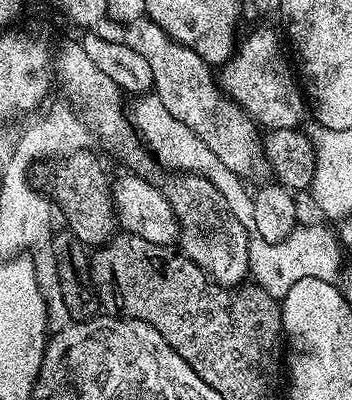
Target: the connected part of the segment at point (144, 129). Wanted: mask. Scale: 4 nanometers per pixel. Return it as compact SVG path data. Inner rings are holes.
M143 94L136 100L139 101L135 104L134 127L141 140L143 136L144 142L155 151L160 162L167 168L179 168L175 170L180 173L203 176L206 180L211 180L213 186L223 195L227 209L235 215L237 222L243 221L243 204L239 204L239 188L244 184L244 181L232 174L220 162L217 154L213 154L213 150L209 150L209 146L205 146L205 142L201 142L197 133L189 130L189 126L185 126L185 122L177 122L177 118L173 118L173 114L169 114L169 110L165 110L159 96Z

